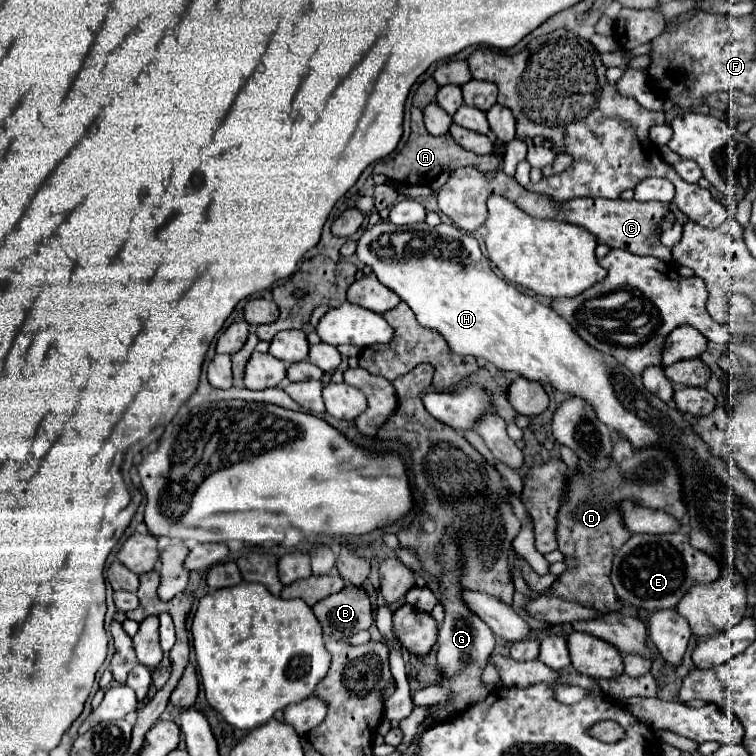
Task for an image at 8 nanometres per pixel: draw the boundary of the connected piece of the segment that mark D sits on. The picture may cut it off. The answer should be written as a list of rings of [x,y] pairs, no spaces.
[[[614,439],[614,461],[608,471],[592,471],[586,463],[568,481],[568,493],[564,505],[558,511],[558,549],[570,559],[570,573],[558,577],[552,583],[552,595],[598,609],[598,611],[620,611],[622,603],[610,583],[610,569],[616,551],[628,541],[630,533],[620,521],[616,501],[630,499],[642,507],[662,509],[676,521],[686,519],[686,507],[682,503],[680,473],[676,463],[662,449],[640,449],[636,451],[628,441]]]

